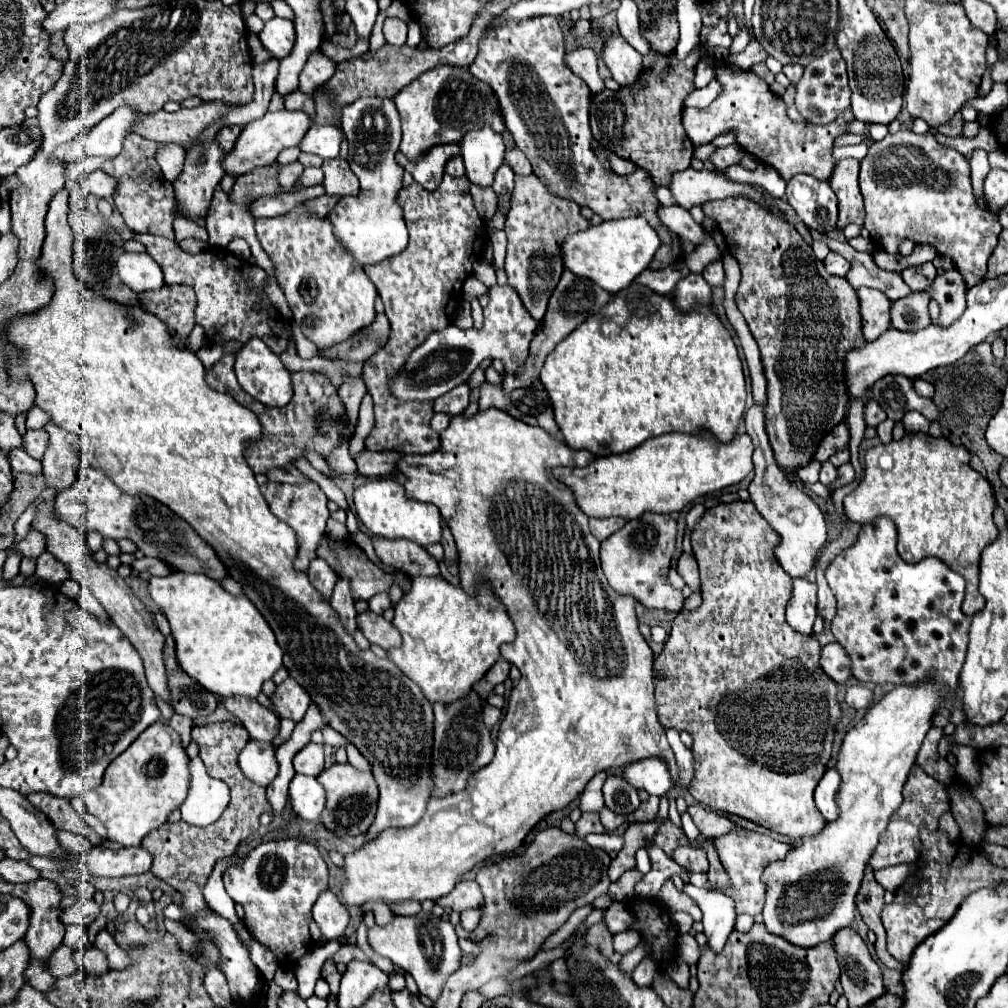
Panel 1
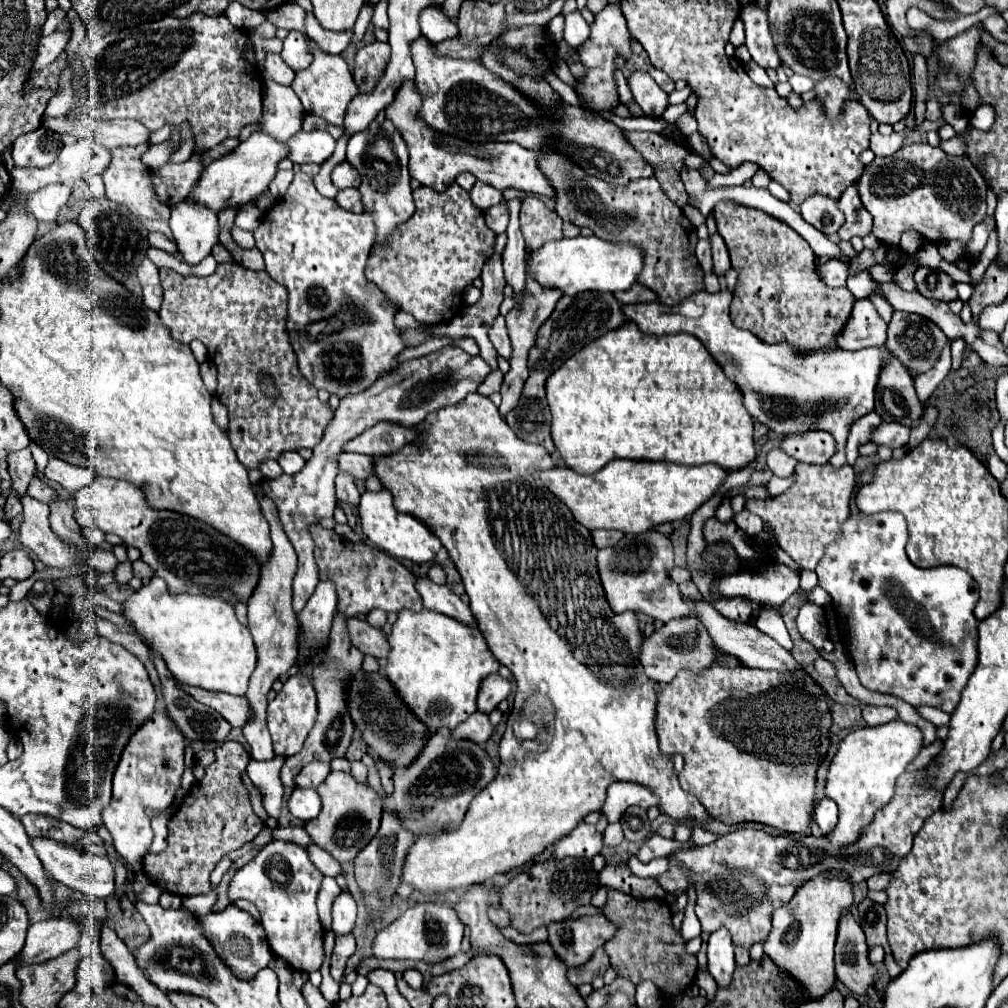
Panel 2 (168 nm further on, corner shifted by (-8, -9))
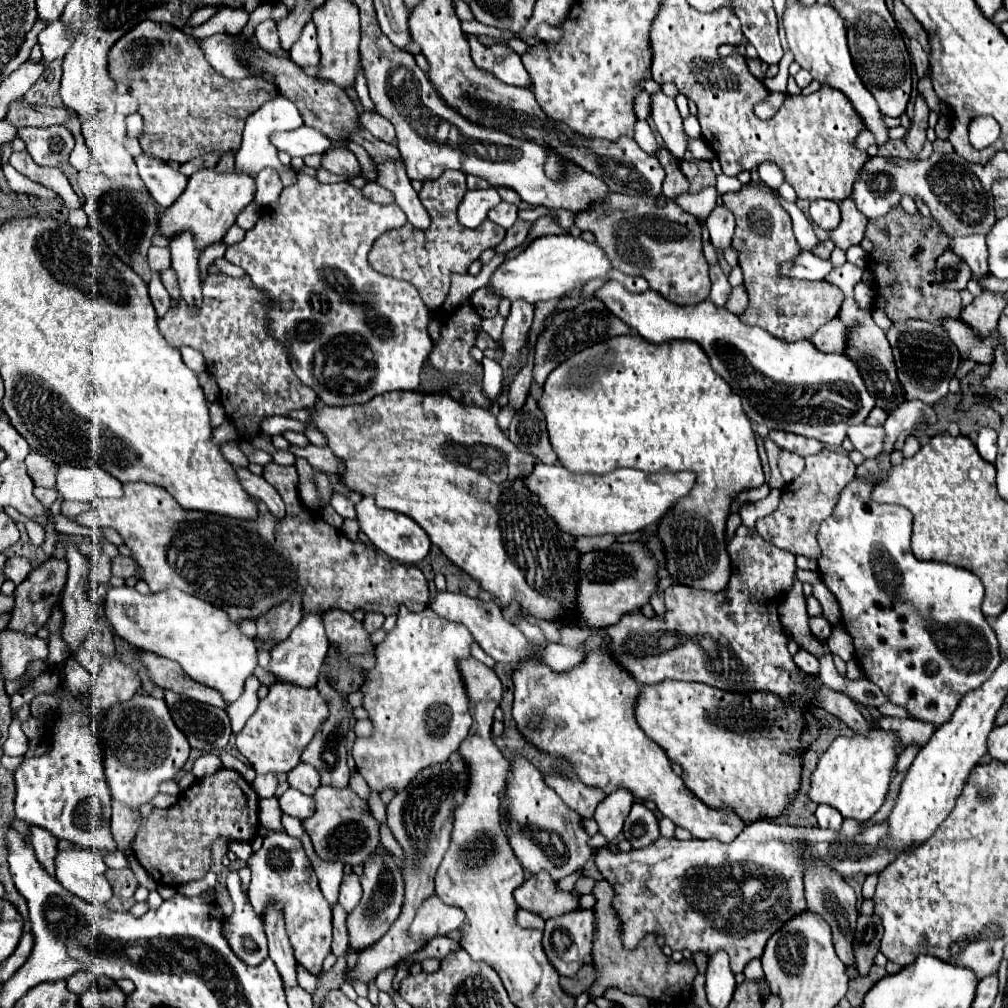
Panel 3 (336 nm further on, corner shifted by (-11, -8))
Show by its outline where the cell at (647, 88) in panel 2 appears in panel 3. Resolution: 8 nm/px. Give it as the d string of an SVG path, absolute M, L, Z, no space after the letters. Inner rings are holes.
M663 92L651 94L651 118L653 118L659 134L663 136L665 146L671 150L671 154L677 160L683 160L687 144L683 138L681 114L677 110L675 100Z

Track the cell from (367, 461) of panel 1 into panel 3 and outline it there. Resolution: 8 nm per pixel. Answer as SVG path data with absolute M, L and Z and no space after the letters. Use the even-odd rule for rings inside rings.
M291 446L291 452L295 456L303 456L307 458L307 462L317 468L317 470L323 470L323 472L329 472L329 474L343 474L343 470L347 468L343 458L337 458L331 448L317 448L317 446L307 446L307 448L299 448L299 446Z

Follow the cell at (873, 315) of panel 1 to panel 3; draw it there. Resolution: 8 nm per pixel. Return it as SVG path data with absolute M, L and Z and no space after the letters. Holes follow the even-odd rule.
M833 318L831 322L827 322L827 326L819 328L811 340L823 352L843 352L847 348L849 332L851 326L847 322L843 322L841 318Z

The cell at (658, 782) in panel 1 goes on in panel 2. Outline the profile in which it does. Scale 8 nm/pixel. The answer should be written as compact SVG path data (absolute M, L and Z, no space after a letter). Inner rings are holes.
M612 783L608 787L608 797L602 807L602 815L608 819L608 823L618 823L618 819L630 805L642 805L646 809L656 803L658 801L654 793L638 783Z

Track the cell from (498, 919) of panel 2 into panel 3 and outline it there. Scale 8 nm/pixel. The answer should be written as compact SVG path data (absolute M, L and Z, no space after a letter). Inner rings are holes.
M523 908L517 910L515 918L517 918L517 924L521 928L539 928L539 930L543 930L543 926L545 926L545 920L541 920L537 914L533 914L529 910L523 910Z

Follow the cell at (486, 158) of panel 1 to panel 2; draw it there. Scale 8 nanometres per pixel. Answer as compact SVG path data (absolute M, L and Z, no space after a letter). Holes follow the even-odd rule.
M476 181L476 185L472 187L470 191L470 197L472 197L472 203L480 209L480 211L486 211L490 209L492 205L500 203L502 201L502 191L494 189L492 185L486 185L482 181Z

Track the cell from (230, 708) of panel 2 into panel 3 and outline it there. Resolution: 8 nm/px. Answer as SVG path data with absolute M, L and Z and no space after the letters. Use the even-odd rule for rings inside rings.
M145 652L141 656L141 660L147 666L149 678L159 688L169 688L169 690L173 690L173 692L177 692L181 696L187 696L187 698L199 700L203 704L209 704L209 706L217 706L217 708L227 710L227 702L223 700L223 696L217 690L213 690L209 686L203 686L203 684L193 682L191 678L187 678L177 662L159 658L159 656L151 654L151 652Z

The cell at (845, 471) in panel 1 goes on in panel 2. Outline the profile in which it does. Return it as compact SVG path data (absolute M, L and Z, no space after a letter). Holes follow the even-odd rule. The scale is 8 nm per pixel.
M830 463L826 465L796 465L796 479L790 489L782 495L760 501L748 499L746 509L760 515L764 523L770 525L774 539L780 549L784 549L794 561L800 563L802 569L816 569L818 561L824 555L824 549L834 543L840 535L840 525L850 515L850 495L856 483L856 473L850 465L842 465L834 469Z

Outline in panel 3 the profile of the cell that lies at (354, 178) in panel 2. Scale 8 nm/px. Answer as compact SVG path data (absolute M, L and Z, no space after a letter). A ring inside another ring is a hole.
M333 148L333 150L327 150L327 154L323 156L323 162L321 166L333 174L361 174L361 166L355 158L355 154L351 154L349 150L345 148Z

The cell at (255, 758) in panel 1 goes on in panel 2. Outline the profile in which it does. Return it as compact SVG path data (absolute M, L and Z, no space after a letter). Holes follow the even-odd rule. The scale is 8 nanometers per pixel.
M254 483L252 489L262 507L262 515L270 523L270 537L274 547L268 563L264 563L262 567L260 583L248 601L248 629L254 637L254 645L258 651L258 665L256 665L256 671L252 673L250 687L246 691L246 699L248 703L252 703L252 723L244 725L242 733L250 745L252 759L264 761L264 759L272 759L272 741L266 727L266 703L268 703L266 695L272 689L272 683L296 663L296 633L298 633L296 629L298 627L296 627L296 613L292 611L292 579L296 575L296 551L282 529L276 505L266 495L260 495L258 483Z

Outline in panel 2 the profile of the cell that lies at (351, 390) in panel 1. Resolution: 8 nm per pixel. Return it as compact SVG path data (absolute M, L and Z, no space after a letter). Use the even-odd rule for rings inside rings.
M346 473L336 475L336 499L338 499L340 505L358 507L360 493L358 493L354 481L352 481L352 475L346 475Z

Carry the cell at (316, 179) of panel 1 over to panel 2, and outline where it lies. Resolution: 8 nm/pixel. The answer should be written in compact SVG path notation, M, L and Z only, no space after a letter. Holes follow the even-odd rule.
M298 171L294 175L294 181L290 183L288 191L284 197L280 197L276 201L276 205L264 215L262 223L258 229L254 229L254 239L256 239L256 247L258 251L262 253L264 257L264 263L266 263L266 273L280 285L286 287L288 291L288 335L290 335L290 343L294 347L294 353L298 355L298 361L300 361L300 371L304 373L304 377L316 387L316 389L324 389L328 391L330 395L338 395L340 399L348 397L348 395L356 395L356 393L362 393L366 391L368 387L372 387L374 381L378 381L382 375L388 375L392 369L396 371L396 367L400 367L400 361L398 361L398 355L406 349L406 343L402 339L402 331L394 325L394 315L398 313L398 305L392 303L392 299L388 299L374 283L370 283L364 275L364 267L366 267L366 261L368 261L368 255L370 255L370 249L374 245L374 239L376 239L376 225L372 223L372 217L368 213L348 213L344 211L336 199L328 199L328 197L322 197L314 183L312 183L312 177L308 177L306 173Z

